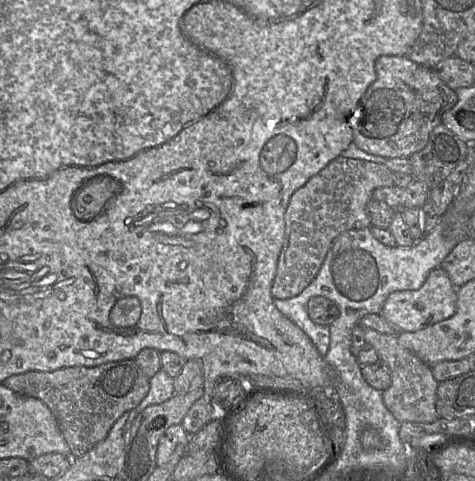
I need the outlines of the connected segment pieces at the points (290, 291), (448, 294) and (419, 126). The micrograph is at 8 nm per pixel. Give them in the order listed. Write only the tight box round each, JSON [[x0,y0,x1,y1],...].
[[271,156,394,299],[380,267,457,332],[351,55,457,158]]

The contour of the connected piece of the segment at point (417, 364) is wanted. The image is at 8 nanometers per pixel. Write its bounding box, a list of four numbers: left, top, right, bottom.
[364,328,439,423]

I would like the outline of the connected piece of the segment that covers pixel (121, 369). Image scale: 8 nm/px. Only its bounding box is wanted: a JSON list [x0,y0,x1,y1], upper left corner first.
[1,359,149,458]

